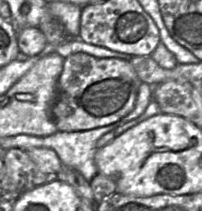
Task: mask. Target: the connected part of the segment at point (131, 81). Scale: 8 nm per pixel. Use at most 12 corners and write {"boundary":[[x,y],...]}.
{"boundary":[[64,59],[51,116],[59,131],[120,120],[142,81],[128,60]]}

